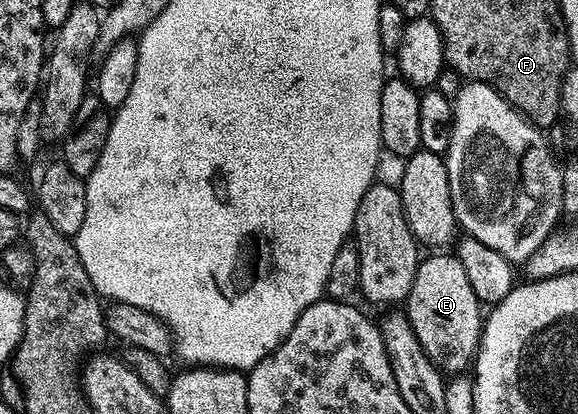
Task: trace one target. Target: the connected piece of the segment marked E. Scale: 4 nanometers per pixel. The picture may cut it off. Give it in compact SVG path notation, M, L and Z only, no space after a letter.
M433 252L430 258L422 257L418 261L411 292L403 303L403 313L429 361L446 375L457 376L460 370L468 371L477 357L477 348L481 345L483 305L476 298L458 255L445 253L449 252Z

